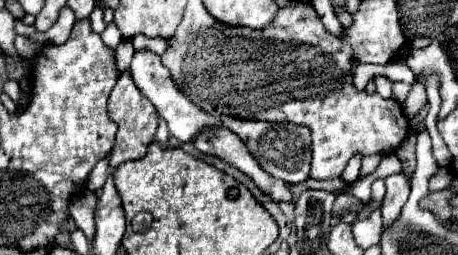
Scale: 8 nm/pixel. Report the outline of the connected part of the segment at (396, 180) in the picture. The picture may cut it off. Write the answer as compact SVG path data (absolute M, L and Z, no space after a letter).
M390 175L384 179L386 181L386 197L382 201L382 221L384 227L390 227L392 221L400 215L400 209L408 201L410 195L410 181L406 175Z

